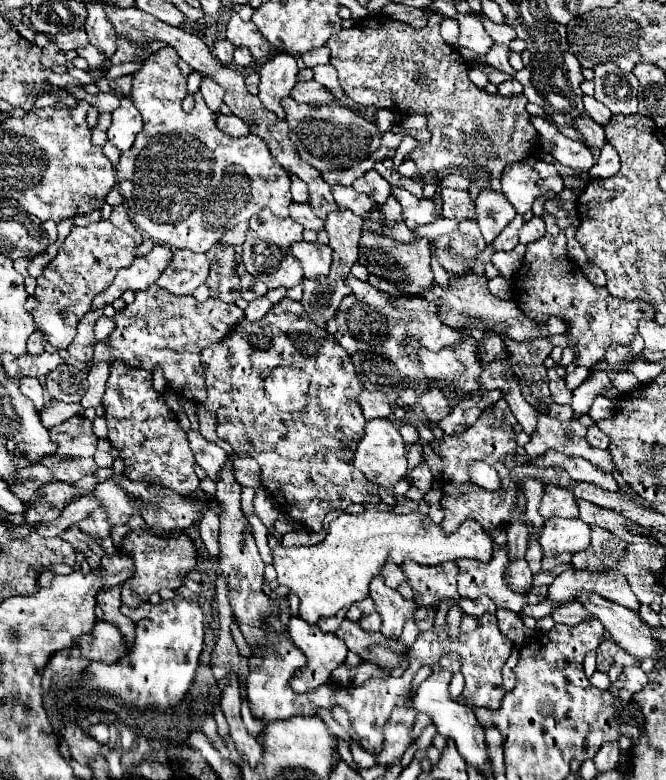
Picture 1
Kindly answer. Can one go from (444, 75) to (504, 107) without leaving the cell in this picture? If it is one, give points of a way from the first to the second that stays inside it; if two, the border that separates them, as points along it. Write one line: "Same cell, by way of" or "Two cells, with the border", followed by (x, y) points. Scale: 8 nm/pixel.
Same cell, by way of (445, 91)

